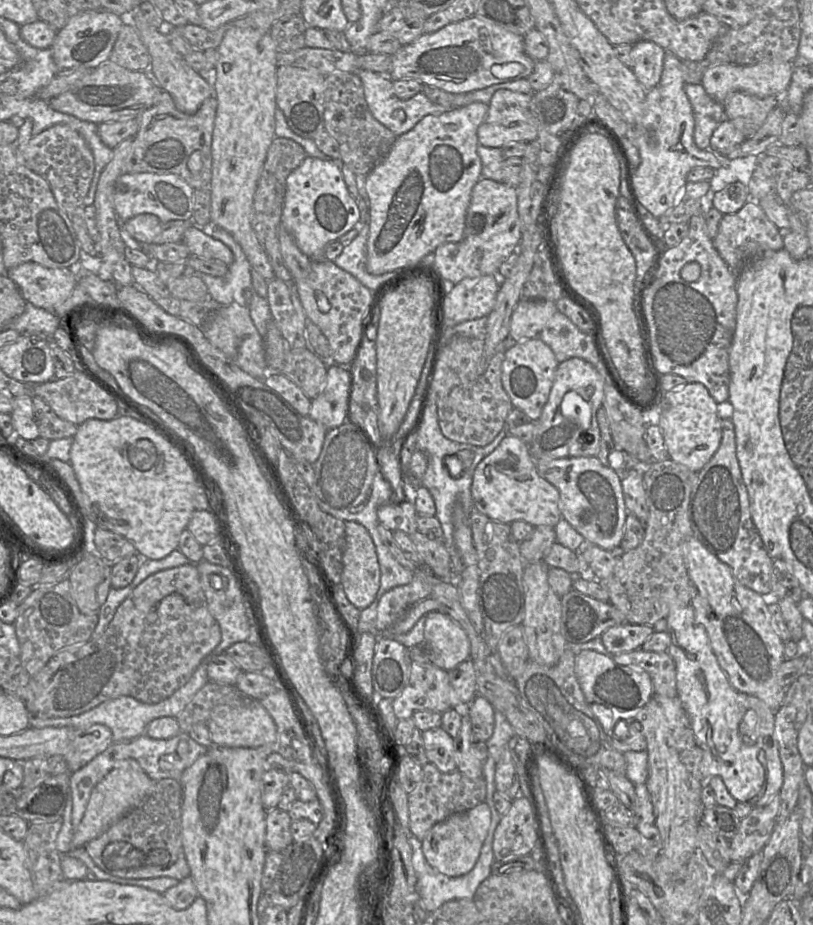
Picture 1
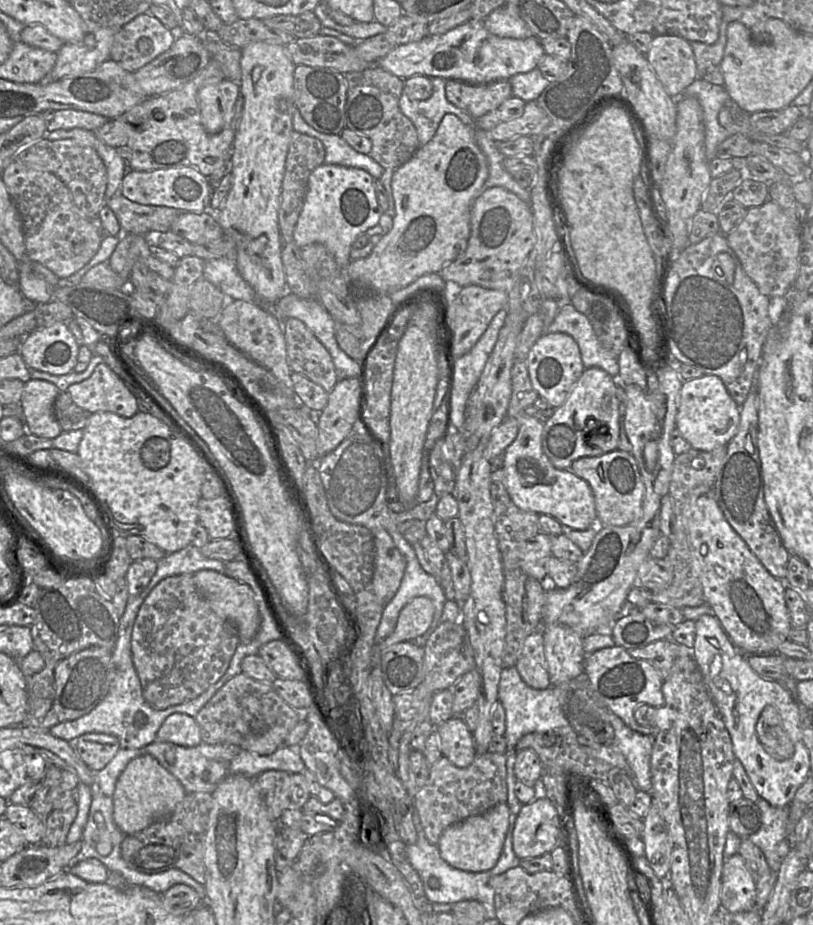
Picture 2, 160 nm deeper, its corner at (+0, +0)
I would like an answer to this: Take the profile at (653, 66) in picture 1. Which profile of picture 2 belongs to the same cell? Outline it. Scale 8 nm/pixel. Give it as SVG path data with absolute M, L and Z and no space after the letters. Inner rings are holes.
M656 35L645 54L666 92L679 98L697 79L692 46L686 39L675 35Z

